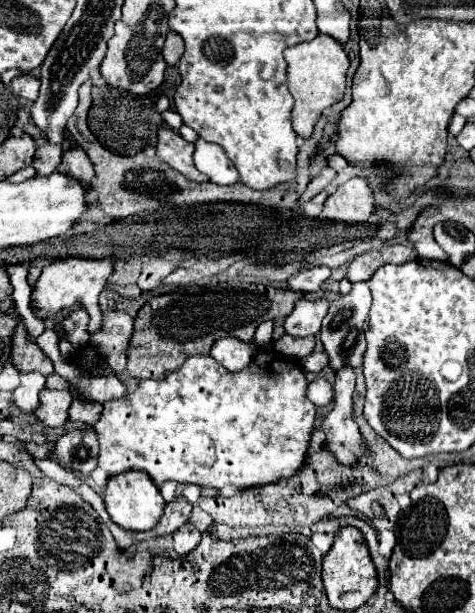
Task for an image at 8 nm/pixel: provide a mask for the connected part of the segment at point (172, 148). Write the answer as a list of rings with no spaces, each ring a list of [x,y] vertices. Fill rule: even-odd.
[[[163,126],[159,130],[157,156],[163,162],[167,162],[171,168],[175,168],[177,172],[181,172],[187,180],[193,180],[193,182],[209,182],[209,178],[205,178],[205,174],[201,174],[201,172],[195,170],[193,152],[195,152],[195,146],[189,144],[189,142],[185,142],[169,126]]]

